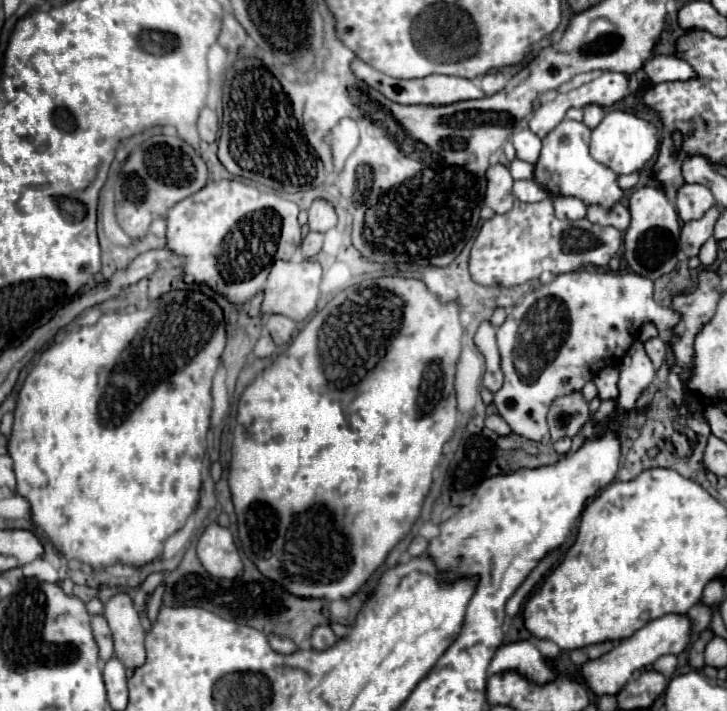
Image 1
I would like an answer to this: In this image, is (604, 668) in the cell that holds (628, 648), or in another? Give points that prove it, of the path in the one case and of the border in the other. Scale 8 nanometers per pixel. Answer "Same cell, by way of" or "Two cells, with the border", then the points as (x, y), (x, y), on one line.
Same cell, by way of (613, 657)

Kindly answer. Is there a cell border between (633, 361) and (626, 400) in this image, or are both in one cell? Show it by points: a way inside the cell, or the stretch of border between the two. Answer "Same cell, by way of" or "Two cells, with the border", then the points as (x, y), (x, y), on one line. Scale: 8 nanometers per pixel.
Same cell, by way of (625, 379)

